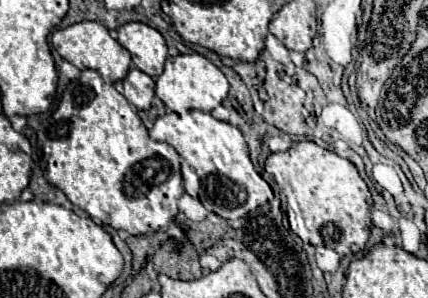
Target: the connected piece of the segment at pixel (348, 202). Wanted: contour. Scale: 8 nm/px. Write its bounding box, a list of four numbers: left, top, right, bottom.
[265,141,373,255]

